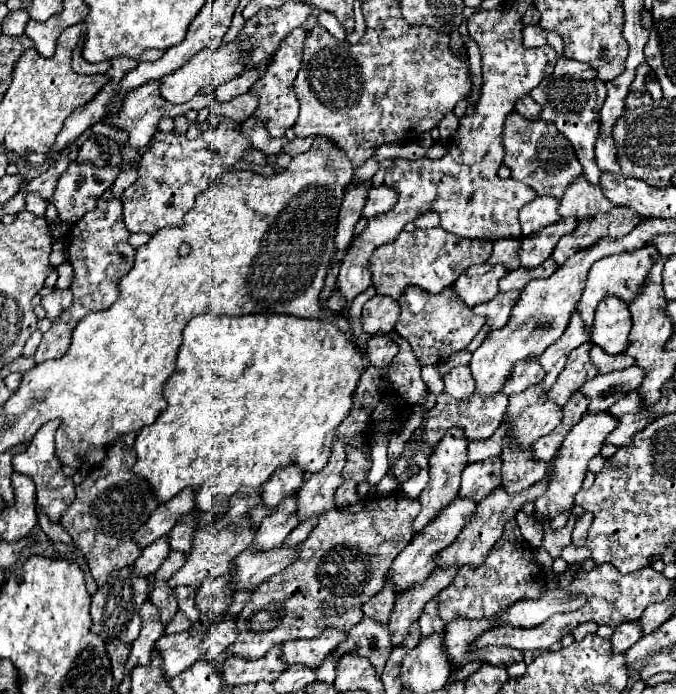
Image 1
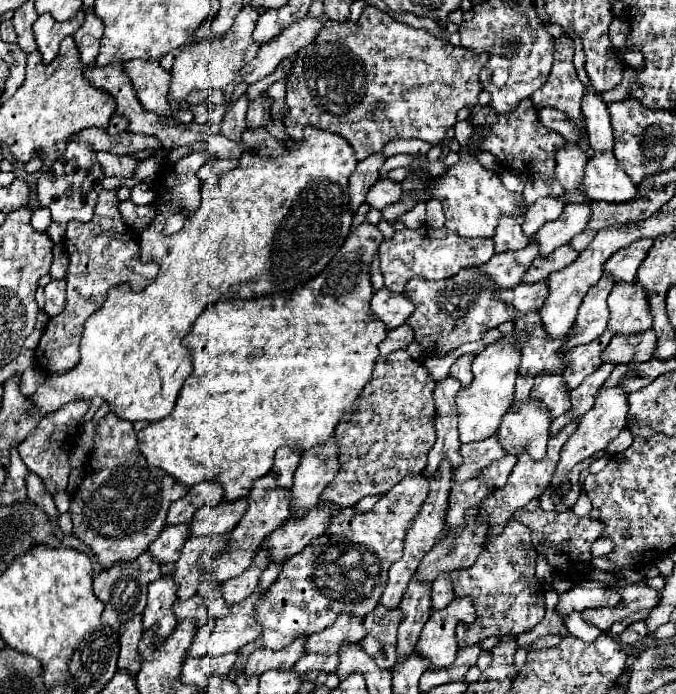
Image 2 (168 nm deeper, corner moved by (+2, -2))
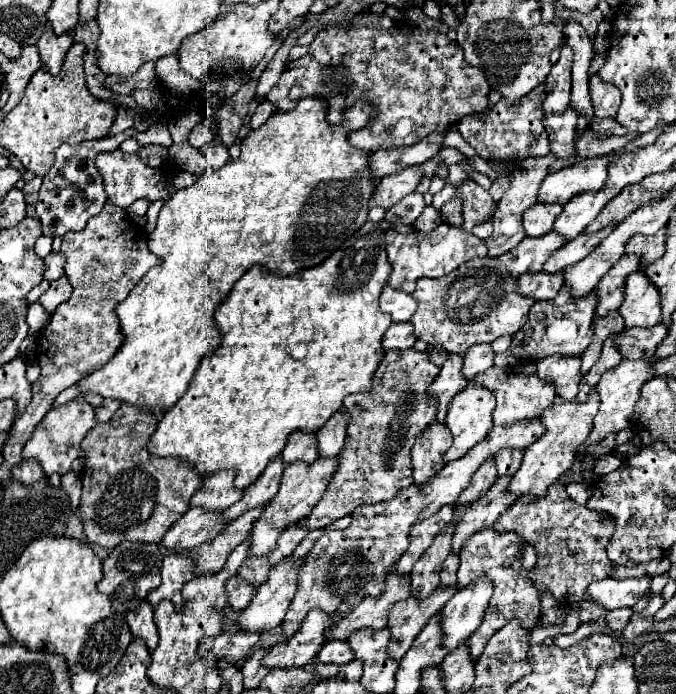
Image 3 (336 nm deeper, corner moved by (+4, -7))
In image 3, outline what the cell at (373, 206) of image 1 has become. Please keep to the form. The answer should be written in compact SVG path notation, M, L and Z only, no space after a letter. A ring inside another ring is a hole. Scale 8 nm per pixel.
M408 167L396 175L388 175L380 179L376 185L376 191L372 195L374 203L382 209L390 209L394 203L398 203L404 195L412 193L422 179L422 173L416 167Z

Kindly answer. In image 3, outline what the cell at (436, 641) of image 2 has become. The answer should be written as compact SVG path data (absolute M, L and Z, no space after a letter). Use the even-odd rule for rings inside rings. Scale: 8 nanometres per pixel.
M480 577L466 589L456 591L456 595L440 611L442 627L442 647L450 653L464 643L470 633L480 625L484 611L492 595L492 581Z

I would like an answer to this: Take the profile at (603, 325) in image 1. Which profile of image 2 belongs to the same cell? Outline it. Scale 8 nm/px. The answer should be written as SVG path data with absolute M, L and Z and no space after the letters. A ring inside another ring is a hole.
M618 282L608 296L608 308L608 328L612 328L616 334L642 332L654 322L648 304L648 292L638 282Z

